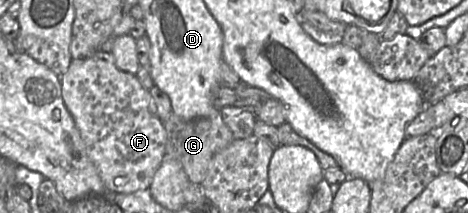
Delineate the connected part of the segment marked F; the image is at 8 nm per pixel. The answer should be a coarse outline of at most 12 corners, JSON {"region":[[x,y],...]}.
{"region":[[111,52],[72,59],[64,104],[108,192],[149,189],[166,131]]}

